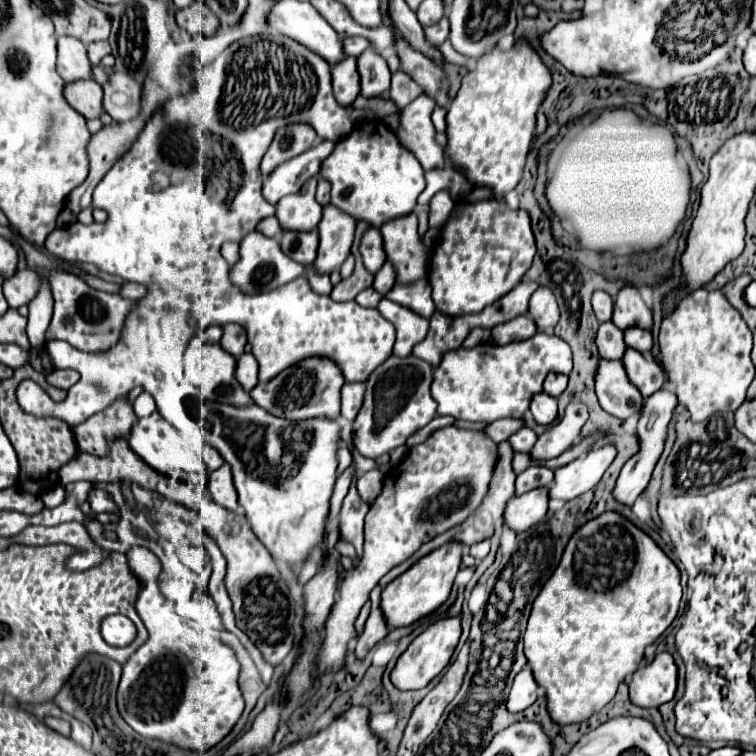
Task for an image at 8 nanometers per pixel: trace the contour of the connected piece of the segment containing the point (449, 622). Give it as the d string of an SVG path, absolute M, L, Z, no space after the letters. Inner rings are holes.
M445 617L445 619L439 619L439 621L431 623L421 635L417 635L411 641L411 645L407 647L407 651L399 657L397 665L391 671L393 685L397 689L401 689L401 691L425 687L449 663L449 659L451 659L457 643L459 643L459 637L461 637L461 619L459 617Z

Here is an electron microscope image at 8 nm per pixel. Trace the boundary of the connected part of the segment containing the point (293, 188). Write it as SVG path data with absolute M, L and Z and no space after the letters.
M321 141L313 149L285 161L285 165L277 167L269 177L263 181L263 197L271 205L277 205L277 201L285 195L297 193L301 185L319 173L321 161L333 151L333 141Z

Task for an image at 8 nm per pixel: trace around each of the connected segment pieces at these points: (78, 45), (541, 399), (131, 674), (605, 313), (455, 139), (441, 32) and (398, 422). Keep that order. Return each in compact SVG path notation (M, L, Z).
M75 37L57 39L57 71L65 83L91 79L91 61L87 57L87 47Z
M539 393L537 397L533 397L529 409L539 425L551 425L557 419L557 399L549 397L547 393Z
M141 581L135 609L149 631L149 639L123 665L123 677L117 691L117 705L121 717L139 735L177 745L181 749L211 749L231 731L245 707L245 699L239 687L241 665L235 657L235 651L225 645L215 631L201 629L191 619L179 617L175 613L173 601L163 597L157 581Z
M601 291L593 293L593 311L595 311L599 323L611 321L611 317L613 317L613 301L611 301L611 297L607 293L601 293Z
M517 39L509 51L493 45L485 55L477 59L477 67L463 77L461 89L447 111L447 159L465 169L465 175L475 185L487 185L493 189L495 199L503 199L521 179L521 171L535 135L537 109L545 101L551 87L551 71L543 65L539 53L527 39Z
M443 17L435 27L423 27L423 33L425 33L425 39L433 47L439 47L449 35L449 21L447 21L447 17Z
M391 355L369 375L363 407L353 423L353 443L363 457L375 459L399 445L405 445L409 435L425 427L435 417L437 403L429 393L431 381L433 367L413 355L409 357Z

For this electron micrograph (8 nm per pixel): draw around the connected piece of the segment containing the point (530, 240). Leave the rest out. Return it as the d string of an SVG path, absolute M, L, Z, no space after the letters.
M505 201L455 205L441 229L441 239L433 249L429 265L429 283L437 311L445 315L479 313L521 281L533 257L535 237L525 209L509 209Z

